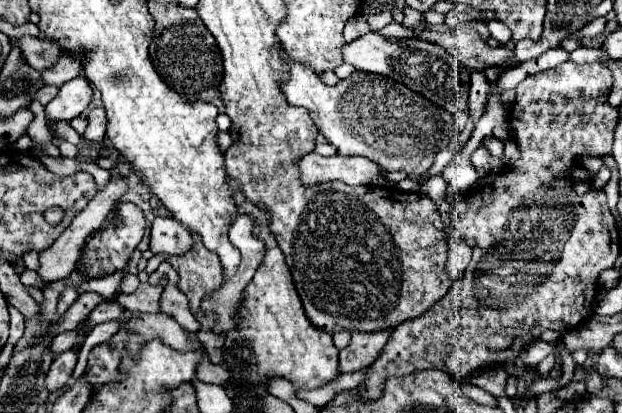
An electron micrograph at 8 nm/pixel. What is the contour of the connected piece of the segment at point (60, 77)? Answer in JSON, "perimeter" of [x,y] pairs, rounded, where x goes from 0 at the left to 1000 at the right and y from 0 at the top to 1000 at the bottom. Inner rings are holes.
{"perimeter":[[[106,131],[90,160],[68,174],[68,189],[74,203],[100,208],[100,203],[113,199],[113,189],[122,189],[129,179],[132,179],[132,155],[125,155],[125,145],[119,145],[119,136]]]}

